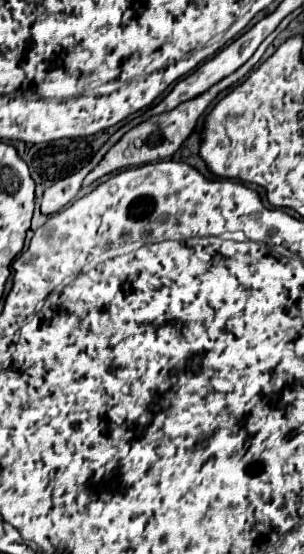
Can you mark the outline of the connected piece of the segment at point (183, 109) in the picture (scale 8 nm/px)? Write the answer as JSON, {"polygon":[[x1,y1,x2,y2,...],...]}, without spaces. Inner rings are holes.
{"polygon":[[222,80,218,82,216,86,212,86,210,90,206,90,204,94,200,94,198,98,192,98,184,104,180,104,176,110,170,110,170,112,164,112,164,114,158,114,158,116,152,116,148,118,146,122,134,126,130,132,126,132,118,144,114,144,108,154,102,158,102,162,84,178,84,186,90,186,92,182,96,182,98,178,110,174,110,172,116,172,120,168,130,168,130,166,140,166,140,164,150,164,150,162,158,162,162,158,168,158,172,156,182,144,184,140,194,132,196,128,196,122,198,118,204,114,204,110,210,106,210,102,230,86,230,80]]}

